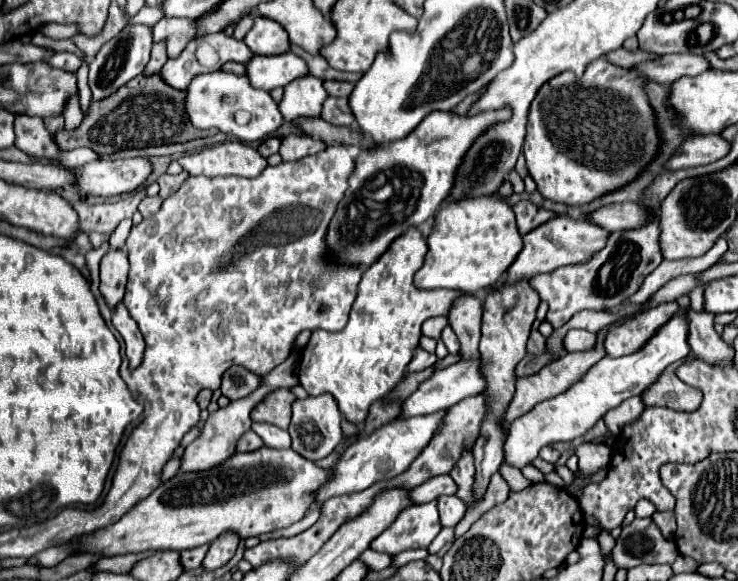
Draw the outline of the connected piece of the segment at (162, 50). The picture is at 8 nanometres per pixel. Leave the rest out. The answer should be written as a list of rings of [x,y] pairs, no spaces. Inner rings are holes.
[[[160,41],[160,43],[154,43],[152,47],[152,57],[150,57],[150,63],[146,65],[144,73],[154,73],[154,71],[160,71],[162,65],[166,63],[166,41]]]

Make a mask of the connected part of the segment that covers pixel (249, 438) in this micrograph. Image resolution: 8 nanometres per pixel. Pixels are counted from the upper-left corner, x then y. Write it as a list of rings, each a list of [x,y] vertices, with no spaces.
[[[250,429],[250,431],[246,431],[240,439],[238,439],[238,443],[236,443],[236,451],[238,453],[246,453],[246,451],[256,451],[258,447],[262,447],[264,445],[264,441]]]

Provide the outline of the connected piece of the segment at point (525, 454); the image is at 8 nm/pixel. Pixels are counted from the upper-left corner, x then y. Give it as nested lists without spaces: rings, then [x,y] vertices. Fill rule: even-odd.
[[[674,315],[660,331],[654,335],[646,347],[642,347],[638,353],[624,355],[624,357],[604,357],[598,361],[574,387],[564,391],[562,395],[556,395],[548,401],[538,403],[530,413],[516,419],[510,429],[508,437],[504,441],[504,461],[512,467],[524,467],[532,463],[538,457],[538,451],[546,445],[558,443],[558,441],[572,441],[576,437],[582,437],[590,427],[596,425],[598,419],[602,419],[610,409],[618,407],[622,401],[642,395],[660,373],[674,361],[684,359],[690,355],[688,347],[688,329],[686,319],[682,315]]]

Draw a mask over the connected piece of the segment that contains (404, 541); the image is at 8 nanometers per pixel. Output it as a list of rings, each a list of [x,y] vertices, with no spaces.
[[[436,499],[422,505],[410,505],[396,517],[396,521],[386,531],[382,531],[372,541],[370,547],[390,555],[398,555],[404,549],[426,549],[440,529],[442,525],[438,521]]]

